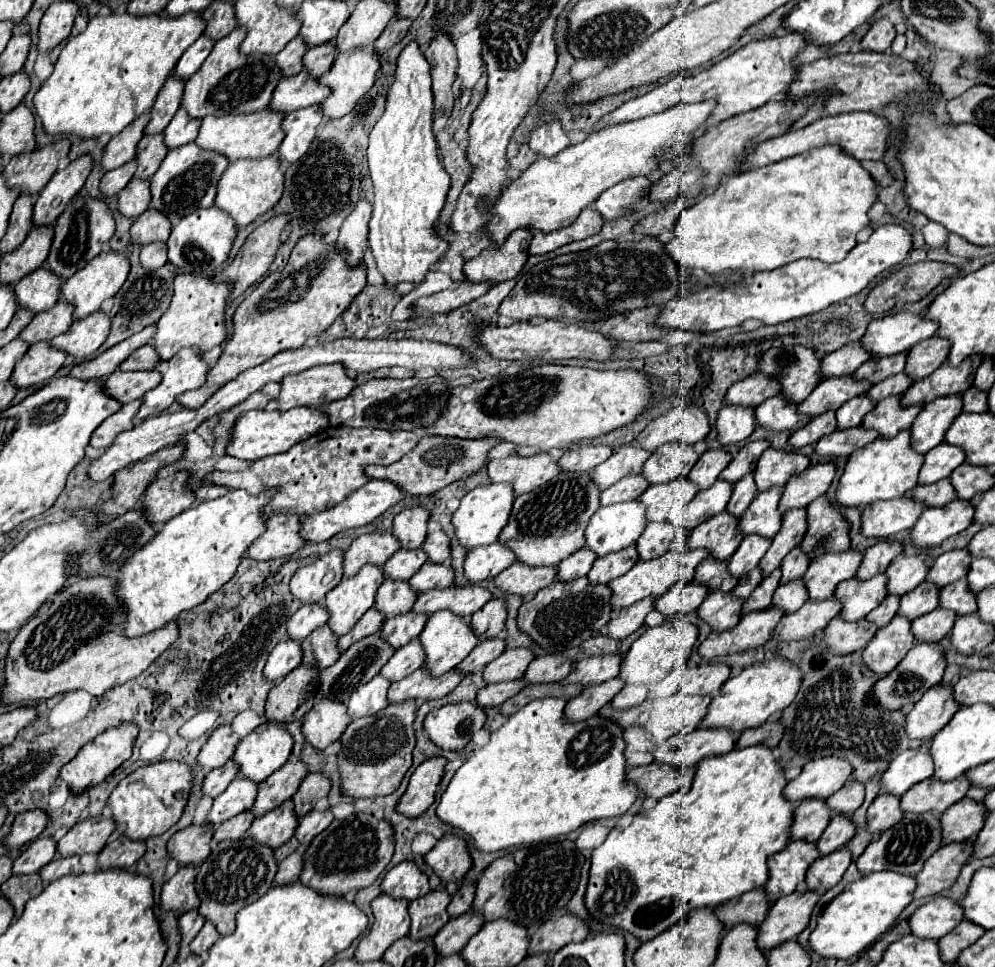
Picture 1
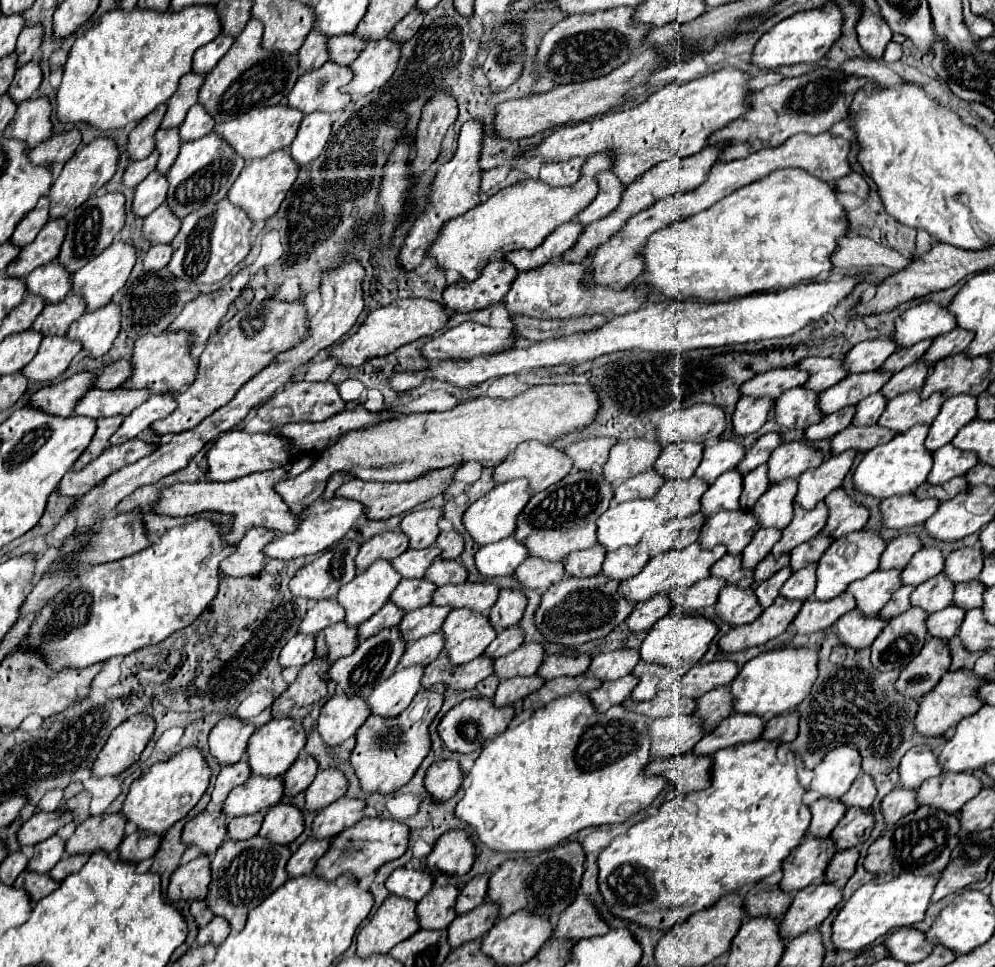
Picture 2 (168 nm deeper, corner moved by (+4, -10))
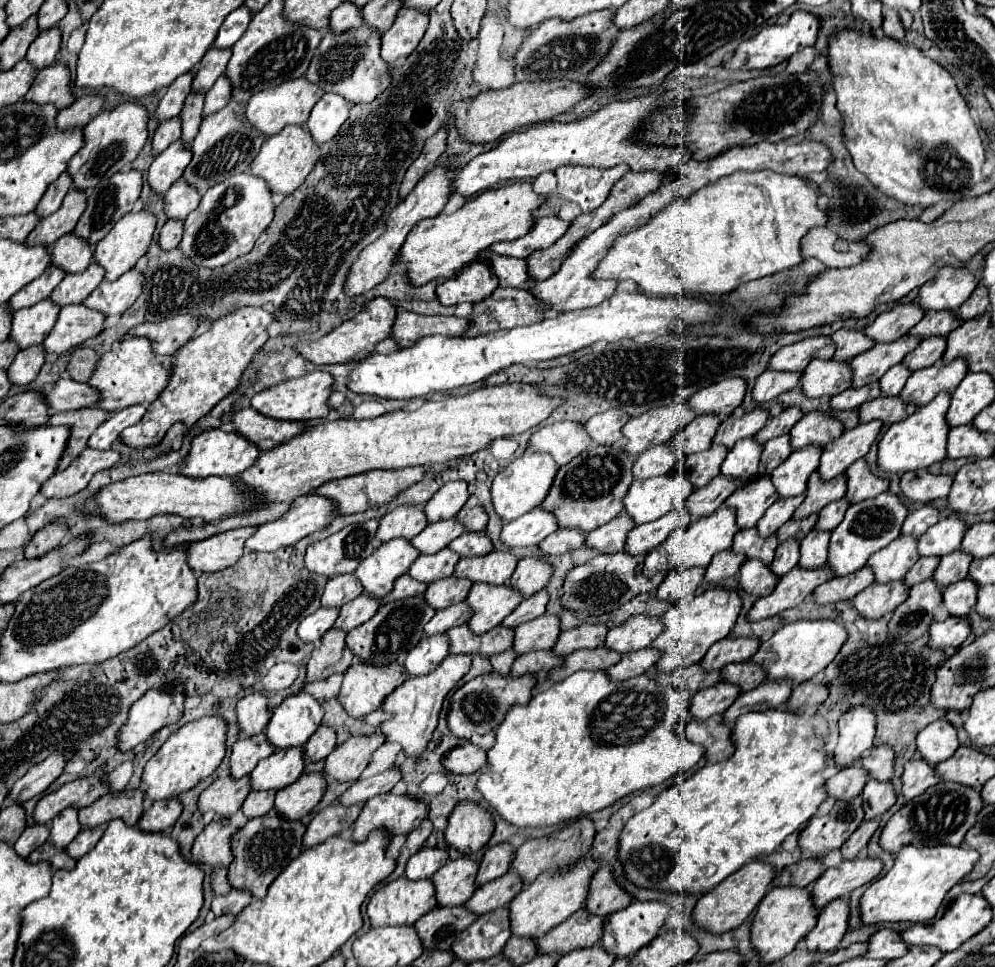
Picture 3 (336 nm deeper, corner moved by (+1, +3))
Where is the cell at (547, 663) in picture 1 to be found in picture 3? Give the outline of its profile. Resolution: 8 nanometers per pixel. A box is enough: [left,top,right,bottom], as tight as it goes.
[553,623,607,657]

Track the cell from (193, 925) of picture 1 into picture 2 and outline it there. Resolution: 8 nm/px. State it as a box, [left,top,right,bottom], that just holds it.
[190,900,214,928]

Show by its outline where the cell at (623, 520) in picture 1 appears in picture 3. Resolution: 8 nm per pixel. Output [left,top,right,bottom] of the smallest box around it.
[623,473,693,525]

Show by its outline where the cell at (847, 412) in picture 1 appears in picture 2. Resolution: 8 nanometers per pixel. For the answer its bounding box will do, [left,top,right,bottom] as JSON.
[852,392,886,426]

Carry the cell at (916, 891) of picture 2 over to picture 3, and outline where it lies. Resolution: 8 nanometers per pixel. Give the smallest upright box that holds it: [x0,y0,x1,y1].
[861,845,979,923]

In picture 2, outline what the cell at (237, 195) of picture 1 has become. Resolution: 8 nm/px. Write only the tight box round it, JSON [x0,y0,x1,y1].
[226,150,298,222]

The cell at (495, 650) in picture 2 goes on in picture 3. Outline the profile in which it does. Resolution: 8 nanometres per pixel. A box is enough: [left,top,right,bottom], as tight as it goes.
[503,589,549,629]

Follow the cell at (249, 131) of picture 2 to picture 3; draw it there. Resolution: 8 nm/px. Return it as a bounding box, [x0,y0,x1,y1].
[247,77,325,135]

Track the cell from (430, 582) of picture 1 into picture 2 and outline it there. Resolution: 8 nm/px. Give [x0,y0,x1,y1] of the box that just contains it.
[424,560,466,588]

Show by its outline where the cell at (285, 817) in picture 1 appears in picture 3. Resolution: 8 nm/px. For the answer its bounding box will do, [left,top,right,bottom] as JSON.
[275,773,327,819]

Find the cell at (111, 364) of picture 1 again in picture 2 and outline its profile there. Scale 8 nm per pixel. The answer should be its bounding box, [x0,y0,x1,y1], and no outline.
[30,372,94,416]

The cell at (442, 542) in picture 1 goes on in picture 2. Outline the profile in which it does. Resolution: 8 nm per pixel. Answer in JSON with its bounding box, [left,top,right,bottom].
[434,530,462,560]

